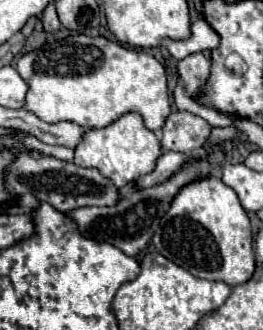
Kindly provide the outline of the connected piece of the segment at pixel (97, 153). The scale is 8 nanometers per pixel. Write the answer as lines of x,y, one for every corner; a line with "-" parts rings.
126,113
108,127
102,129
86,129
80,143
76,145
74,163
82,167
96,167
104,177
112,179
116,187
124,187
130,181
150,173
162,155
160,141
156,135
144,127
142,117
138,113

